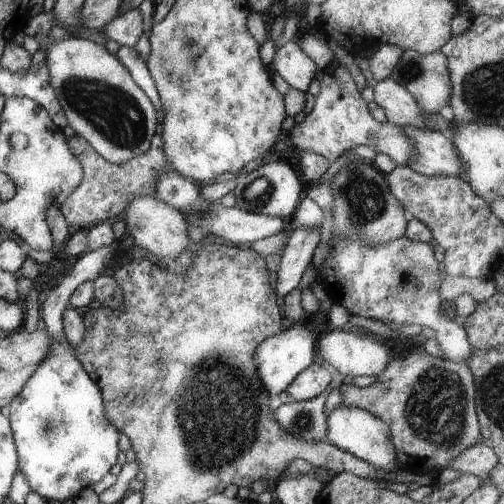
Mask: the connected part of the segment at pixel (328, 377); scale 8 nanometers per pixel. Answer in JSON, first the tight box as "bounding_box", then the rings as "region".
{"bounding_box":[286,363,332,401],"region":[[[314,363],[304,369],[286,391],[295,401],[310,400],[324,393],[332,382],[332,369],[326,364]]]}

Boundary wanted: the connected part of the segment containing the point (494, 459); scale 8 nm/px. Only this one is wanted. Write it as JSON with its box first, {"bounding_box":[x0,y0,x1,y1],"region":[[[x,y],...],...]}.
{"bounding_box":[449,442,499,479],"region":[[[480,442],[461,452],[452,460],[449,468],[484,479],[498,464],[499,458],[496,453]]]}

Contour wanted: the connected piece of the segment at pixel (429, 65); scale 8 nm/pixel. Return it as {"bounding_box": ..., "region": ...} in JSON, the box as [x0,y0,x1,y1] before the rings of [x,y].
{"bounding_box":[389,49,451,114],"region":[[[405,49],[389,77],[415,98],[423,112],[438,114],[444,106],[449,104],[448,97],[451,95],[451,80],[447,64],[447,56],[444,56],[442,51],[425,55],[418,51]]]}

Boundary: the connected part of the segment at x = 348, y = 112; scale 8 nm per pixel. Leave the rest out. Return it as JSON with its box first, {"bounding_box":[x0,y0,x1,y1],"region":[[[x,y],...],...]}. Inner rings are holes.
{"bounding_box":[289,60,415,166],"region":[[[334,60],[328,68],[319,73],[321,91],[315,96],[316,105],[303,122],[294,125],[289,143],[300,151],[323,156],[331,163],[355,146],[365,144],[391,156],[397,166],[407,166],[409,158],[415,153],[413,140],[403,133],[401,127],[388,122],[378,122],[370,115],[368,103],[361,96],[360,89],[358,90],[346,67]]]}

